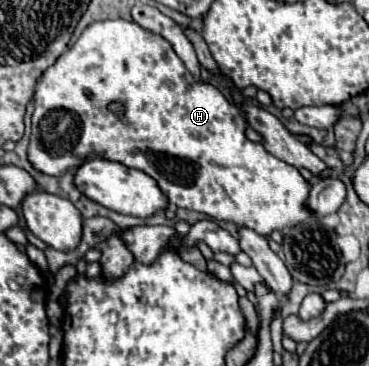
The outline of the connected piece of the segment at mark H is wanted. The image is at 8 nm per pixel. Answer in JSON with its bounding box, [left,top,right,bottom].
[27,19,311,235]

